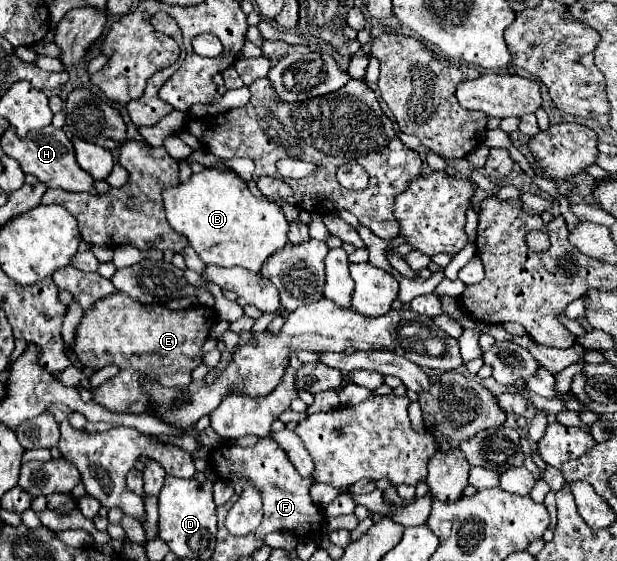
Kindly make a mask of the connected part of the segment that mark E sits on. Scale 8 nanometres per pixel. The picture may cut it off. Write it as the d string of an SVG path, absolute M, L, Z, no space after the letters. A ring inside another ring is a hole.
M120 291L100 299L82 315L74 331L74 353L84 367L102 369L104 365L118 365L122 371L96 387L94 401L110 411L150 413L150 401L140 389L140 377L150 377L166 387L188 387L192 371L202 363L200 349L216 319L216 311L206 305L172 311L156 303L134 303L134 299Z

